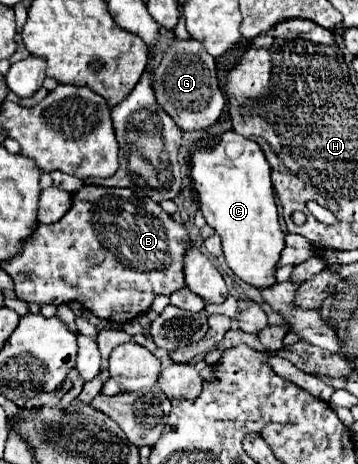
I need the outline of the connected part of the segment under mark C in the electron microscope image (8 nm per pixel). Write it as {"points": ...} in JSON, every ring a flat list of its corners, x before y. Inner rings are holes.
{"points":[[226,131,216,147,192,153,192,179,200,197,200,211,206,223,220,235,228,267,244,283,266,289,276,283,276,265,284,245,284,233,278,223,270,165,262,149,234,131]]}

